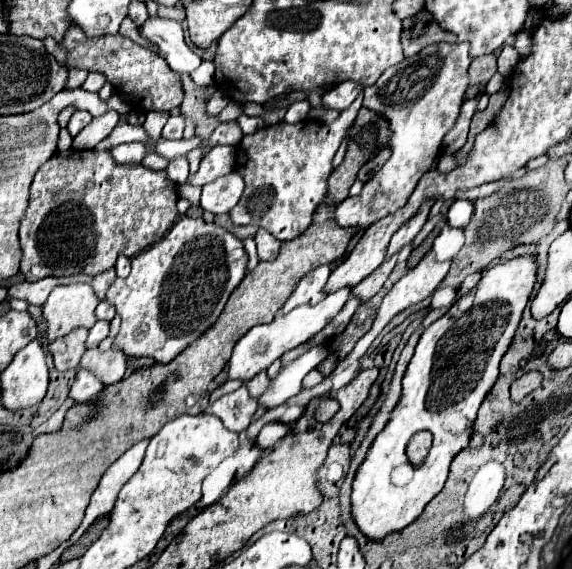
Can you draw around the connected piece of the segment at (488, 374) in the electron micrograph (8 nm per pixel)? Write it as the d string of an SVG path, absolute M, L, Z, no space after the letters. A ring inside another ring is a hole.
M531 255L499 263L483 273L479 285L469 293L473 299L467 305L461 299L423 331L403 377L401 401L391 413L387 427L373 441L353 481L353 519L369 539L377 541L405 529L443 489L453 457L469 447L473 421L499 377L499 361L513 341L535 281L537 263ZM469 377L479 377L473 389ZM417 431L433 433L433 447L421 465L413 465L405 455L405 445ZM433 469L437 469L437 477L427 477L427 471L433 475Z

